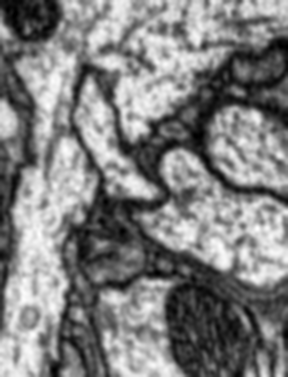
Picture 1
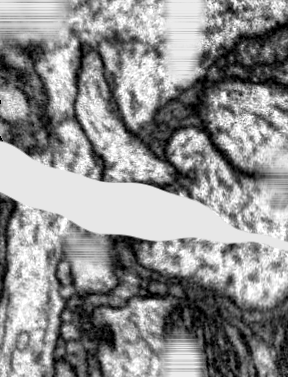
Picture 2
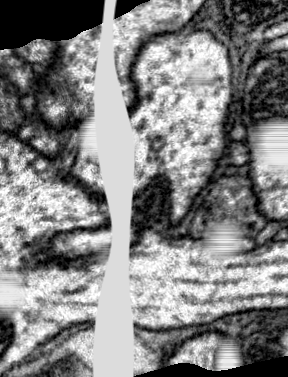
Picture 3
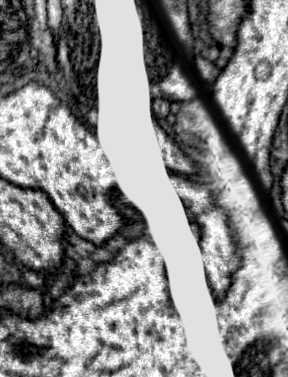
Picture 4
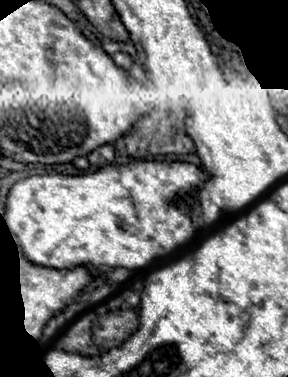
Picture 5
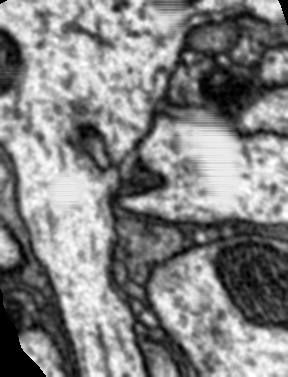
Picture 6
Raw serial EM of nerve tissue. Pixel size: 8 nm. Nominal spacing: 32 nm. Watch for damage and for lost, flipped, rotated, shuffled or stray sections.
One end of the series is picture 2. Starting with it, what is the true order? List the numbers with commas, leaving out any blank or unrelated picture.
2, 1, 4, 3, 6, 5

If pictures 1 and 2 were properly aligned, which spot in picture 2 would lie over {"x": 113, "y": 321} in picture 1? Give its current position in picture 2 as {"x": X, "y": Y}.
{"x": 109, "y": 334}

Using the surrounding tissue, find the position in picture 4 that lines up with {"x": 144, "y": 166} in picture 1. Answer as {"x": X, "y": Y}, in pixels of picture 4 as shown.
{"x": 132, "y": 220}

